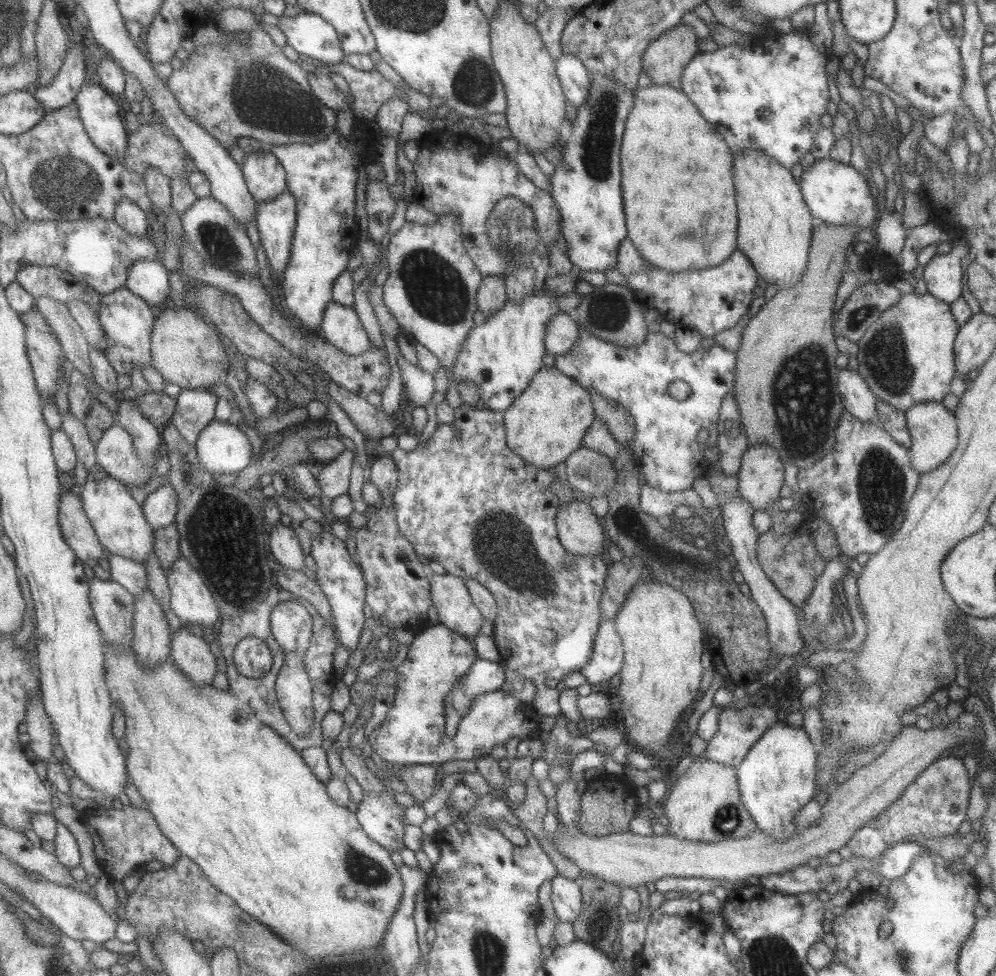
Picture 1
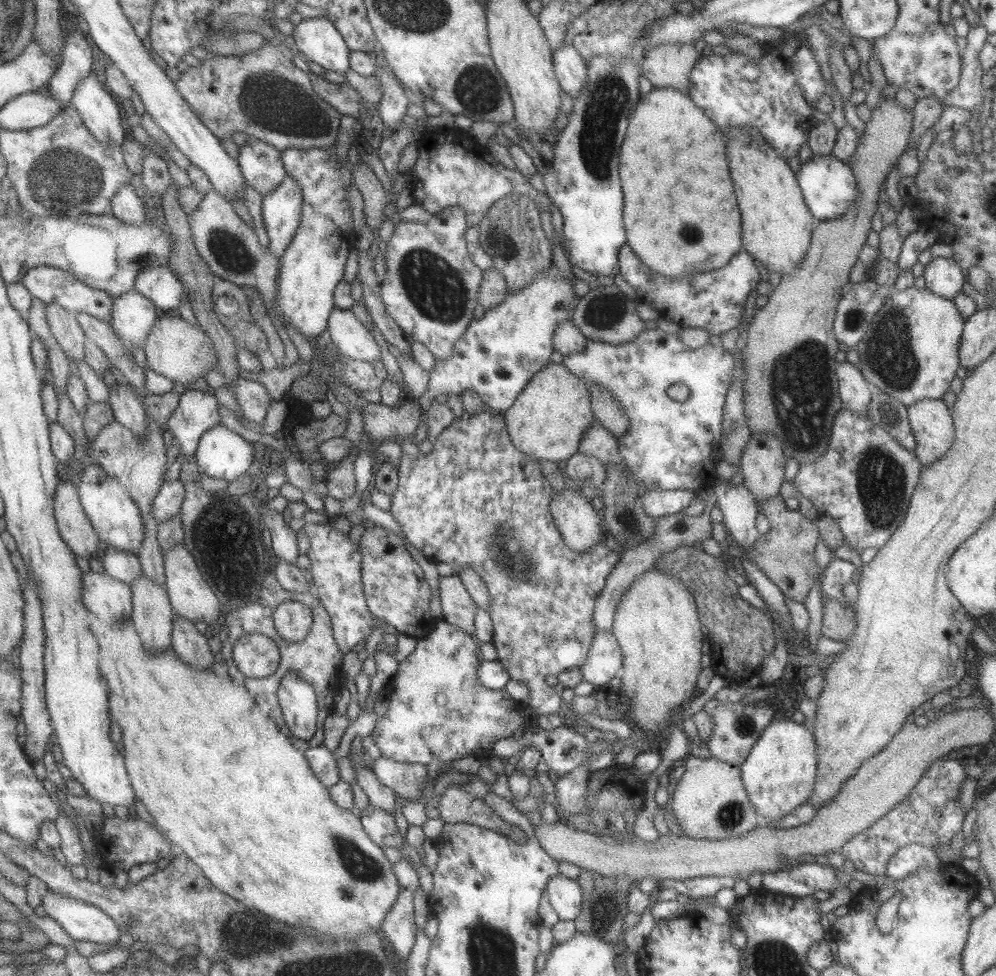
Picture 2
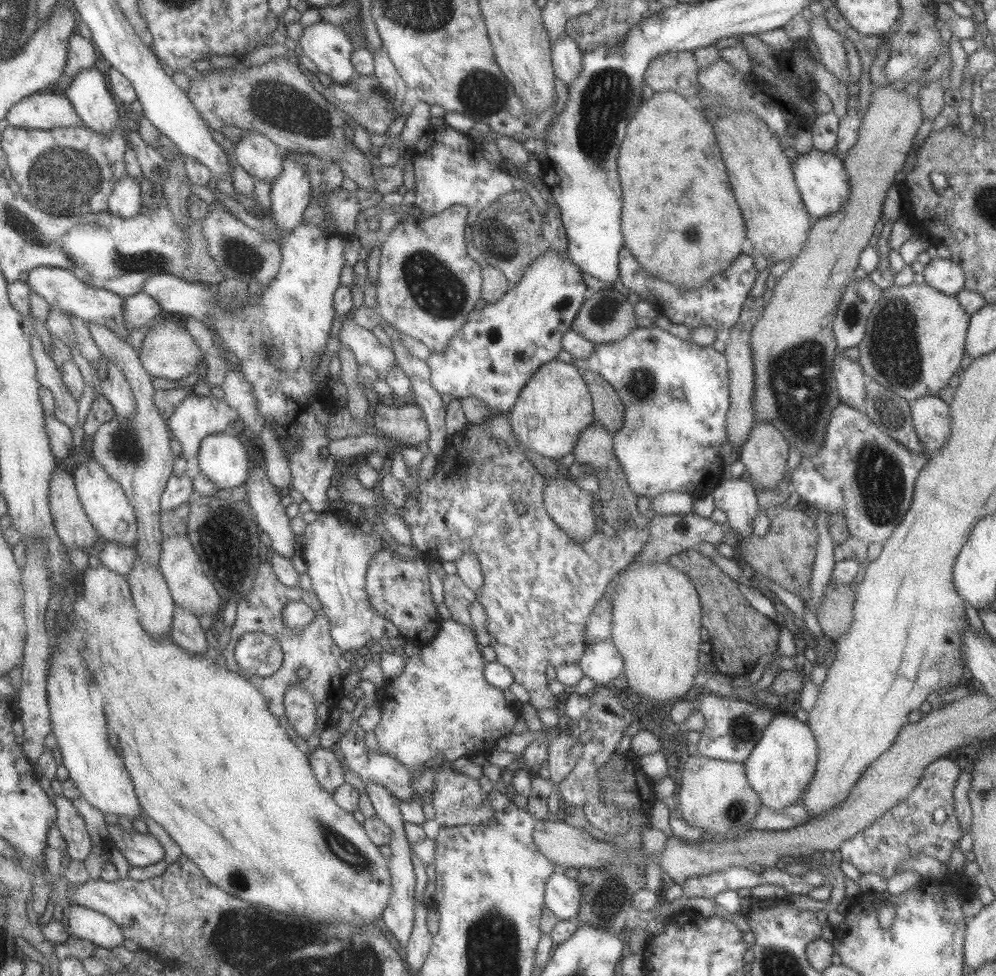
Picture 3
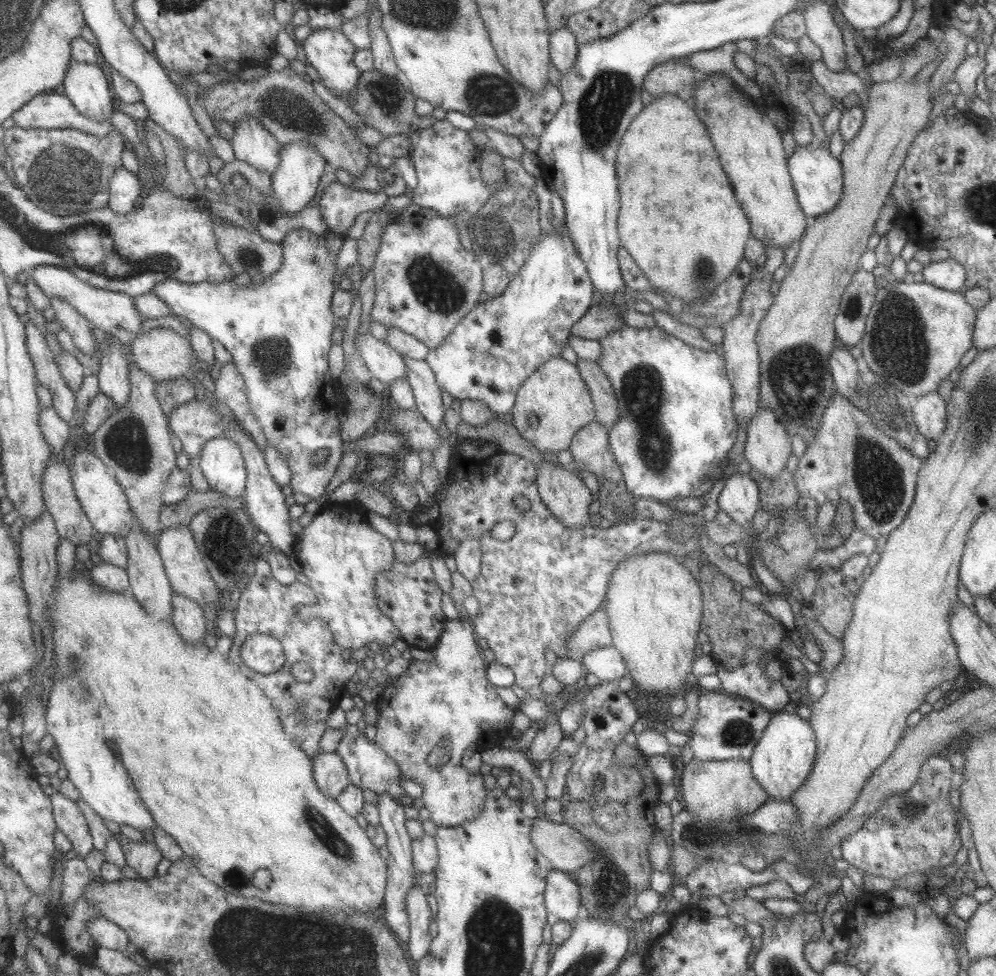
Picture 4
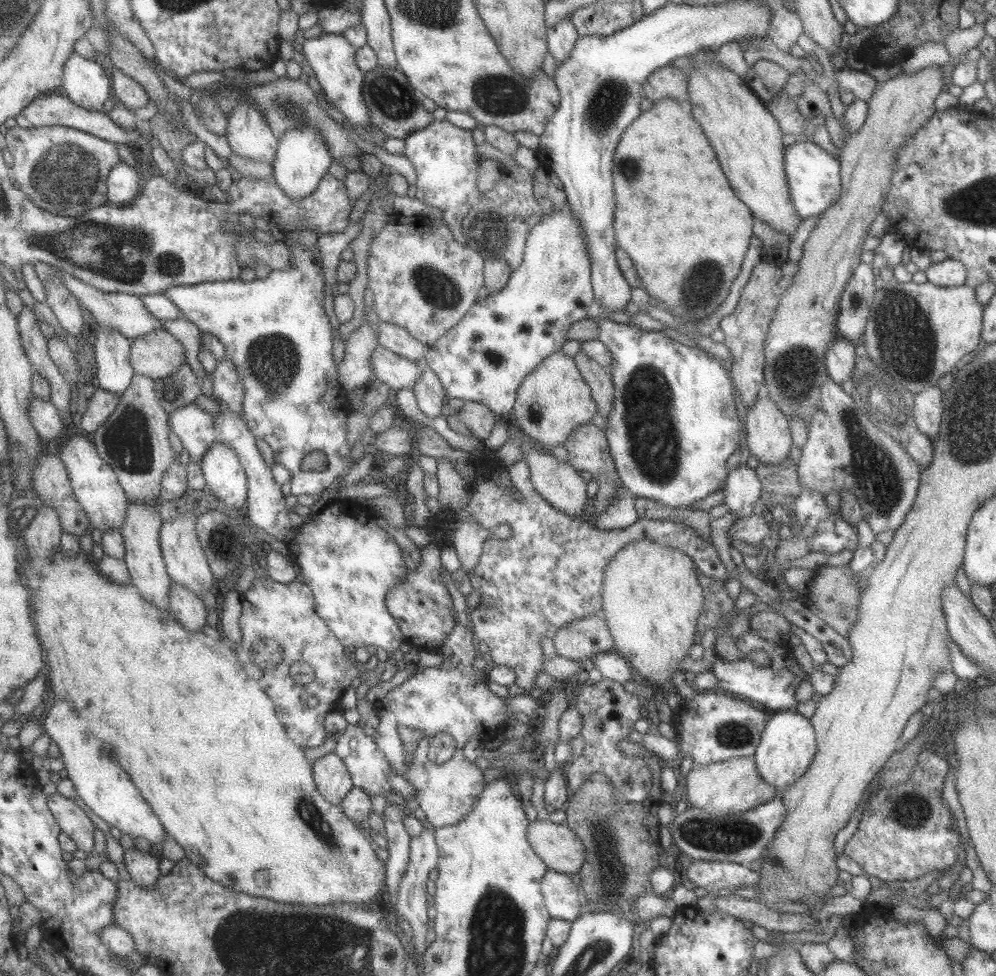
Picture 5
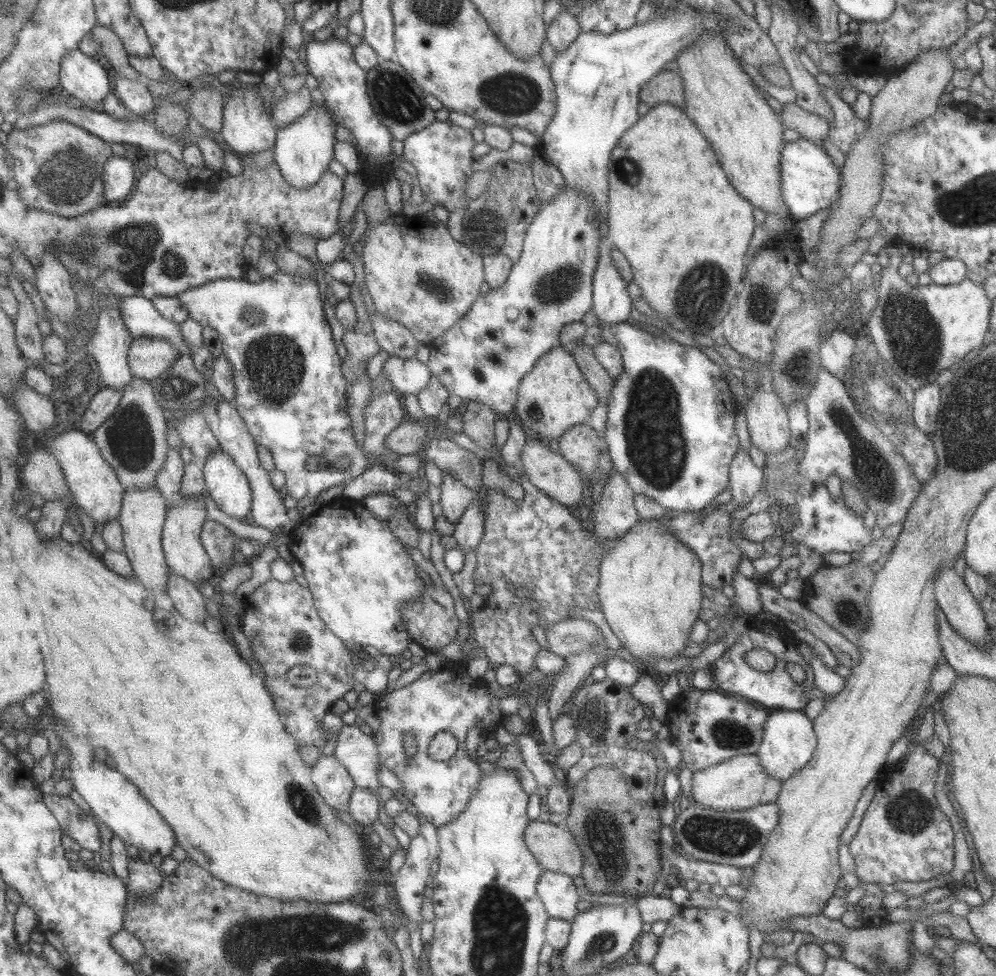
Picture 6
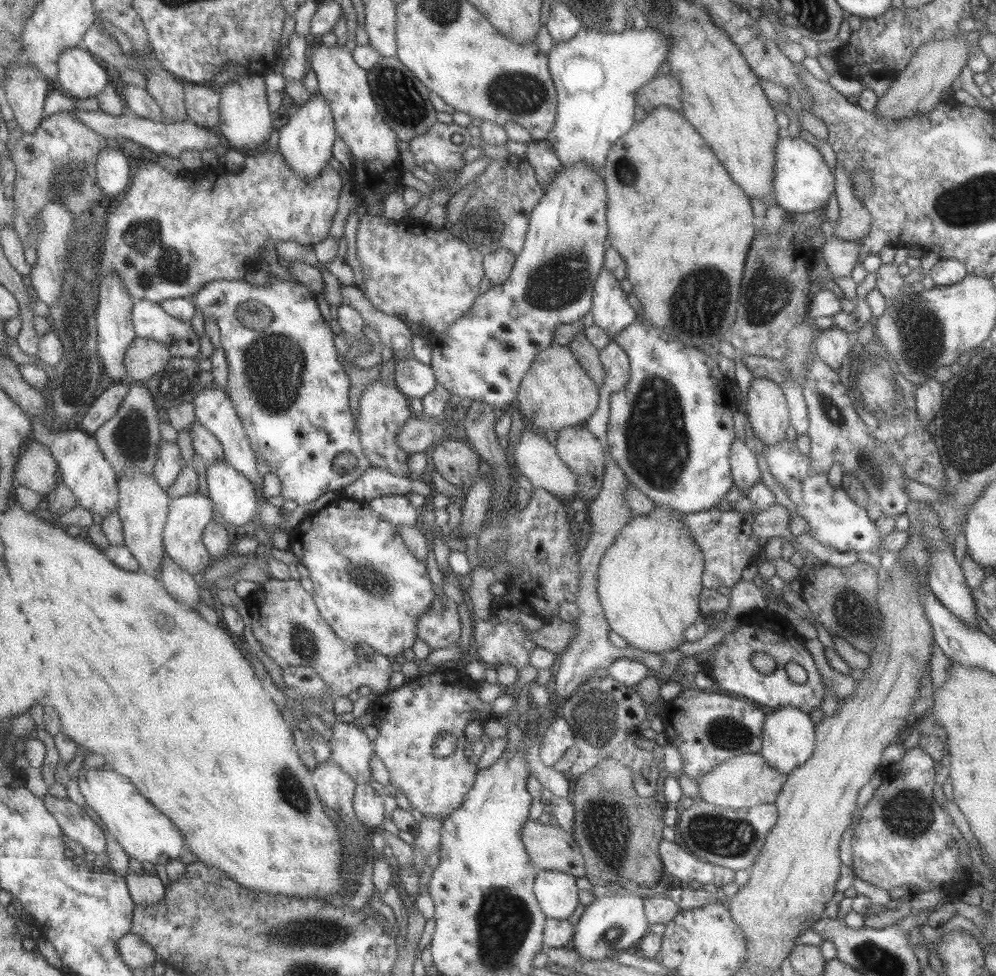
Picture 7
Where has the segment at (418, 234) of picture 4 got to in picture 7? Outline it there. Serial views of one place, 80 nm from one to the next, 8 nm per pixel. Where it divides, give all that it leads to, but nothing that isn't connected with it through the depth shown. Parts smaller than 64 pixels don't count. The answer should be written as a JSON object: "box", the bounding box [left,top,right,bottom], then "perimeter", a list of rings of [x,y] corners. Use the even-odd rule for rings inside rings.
{"box":[356,213,484,341],"perimeter":[[[365,213],[358,221],[356,226],[356,254],[362,267],[362,275],[365,286],[365,296],[369,302],[377,309],[389,316],[395,316],[406,324],[412,335],[423,337],[425,340],[430,341],[433,336],[442,334],[455,320],[460,319],[469,307],[473,304],[475,297],[479,295],[479,282],[484,277],[484,270],[482,267],[483,255],[476,249],[469,248],[469,246],[455,238],[447,229],[433,229],[431,226],[424,222],[414,222],[409,216],[402,219],[388,219],[383,216],[369,216]]]}

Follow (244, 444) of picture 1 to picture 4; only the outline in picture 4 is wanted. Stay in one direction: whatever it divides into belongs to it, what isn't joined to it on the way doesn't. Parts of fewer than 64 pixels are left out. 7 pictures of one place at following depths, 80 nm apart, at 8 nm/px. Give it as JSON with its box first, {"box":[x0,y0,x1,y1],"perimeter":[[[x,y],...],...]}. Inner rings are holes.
{"box":[198,437,246,498],"perimeter":[[[213,437],[203,443],[198,468],[212,491],[230,498],[242,496],[246,470],[241,449],[230,438]]]}

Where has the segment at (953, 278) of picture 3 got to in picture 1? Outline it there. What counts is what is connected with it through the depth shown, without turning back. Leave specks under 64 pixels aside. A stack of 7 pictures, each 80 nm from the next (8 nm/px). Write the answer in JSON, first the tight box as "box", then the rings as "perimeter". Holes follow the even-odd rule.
{"box":[922,251,963,304],"perimeter":[[[949,251],[946,254],[935,253],[922,270],[922,280],[926,285],[926,292],[945,304],[951,304],[962,296],[961,282],[963,272],[959,260],[961,254]]]}

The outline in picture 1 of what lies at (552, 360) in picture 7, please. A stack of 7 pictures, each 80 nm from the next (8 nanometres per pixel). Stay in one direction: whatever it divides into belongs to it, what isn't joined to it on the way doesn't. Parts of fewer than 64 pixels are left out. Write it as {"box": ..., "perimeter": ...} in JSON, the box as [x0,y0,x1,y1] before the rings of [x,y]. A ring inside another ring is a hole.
{"box":[502,366,596,470],"perimeter":[[[544,366],[502,415],[506,445],[525,463],[549,470],[582,445],[581,439],[596,417],[585,389],[554,367]]]}

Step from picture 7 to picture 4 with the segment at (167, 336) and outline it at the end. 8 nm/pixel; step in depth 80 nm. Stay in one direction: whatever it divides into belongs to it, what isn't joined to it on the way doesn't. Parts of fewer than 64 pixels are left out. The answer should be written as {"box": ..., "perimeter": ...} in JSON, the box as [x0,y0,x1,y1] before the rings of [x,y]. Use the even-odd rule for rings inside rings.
{"box":[31,265,143,345],"perimeter":[[[41,265],[31,270],[34,281],[43,289],[49,298],[59,297],[65,302],[74,306],[96,328],[111,334],[123,342],[123,345],[130,344],[138,335],[143,319],[135,310],[133,297],[123,294],[123,291],[112,291],[103,287],[96,287],[88,283],[74,271],[55,265]]]}

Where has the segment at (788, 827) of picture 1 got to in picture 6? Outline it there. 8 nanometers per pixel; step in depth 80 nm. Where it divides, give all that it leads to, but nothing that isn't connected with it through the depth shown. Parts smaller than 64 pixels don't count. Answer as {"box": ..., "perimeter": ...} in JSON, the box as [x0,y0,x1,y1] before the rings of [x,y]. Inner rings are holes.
{"box":[755,709,816,783],"perimeter":[[[778,709],[769,711],[755,755],[765,774],[782,783],[811,760],[815,747],[816,736],[811,717],[804,715],[800,710]]]}

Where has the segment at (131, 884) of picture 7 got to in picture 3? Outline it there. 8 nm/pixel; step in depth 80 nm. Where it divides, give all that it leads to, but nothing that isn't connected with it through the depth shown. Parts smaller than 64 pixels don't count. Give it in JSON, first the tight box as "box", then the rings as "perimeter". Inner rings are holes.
{"box":[109,824,165,868],"perimeter":[[[121,824],[109,826],[110,841],[123,852],[127,863],[132,867],[144,868],[147,864],[155,864],[165,856],[165,851],[158,840],[150,833],[141,834],[132,829],[125,832]]]}

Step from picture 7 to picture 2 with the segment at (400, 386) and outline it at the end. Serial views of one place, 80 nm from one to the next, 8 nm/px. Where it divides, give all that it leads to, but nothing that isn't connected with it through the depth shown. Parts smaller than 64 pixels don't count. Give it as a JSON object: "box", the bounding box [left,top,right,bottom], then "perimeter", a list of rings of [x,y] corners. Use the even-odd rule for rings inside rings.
{"box":[327,307,381,362],"perimeter":[[[333,307],[327,318],[327,332],[336,353],[352,361],[375,362],[381,360],[377,342],[368,328],[355,318],[353,309]]]}

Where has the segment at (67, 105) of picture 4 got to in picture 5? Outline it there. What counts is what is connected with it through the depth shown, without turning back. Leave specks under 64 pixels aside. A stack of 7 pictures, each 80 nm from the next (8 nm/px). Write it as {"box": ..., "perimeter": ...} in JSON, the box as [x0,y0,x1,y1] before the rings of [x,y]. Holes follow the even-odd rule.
{"box":[15,94,143,144],"perimeter":[[[53,94],[36,98],[26,109],[23,109],[23,112],[19,114],[19,116],[16,116],[15,119],[17,120],[17,125],[22,128],[71,127],[76,130],[89,132],[89,134],[93,134],[95,137],[104,138],[111,142],[118,142],[119,144],[133,144],[138,137],[143,136],[143,134],[136,129],[133,129],[133,131],[123,130],[123,127],[119,126],[108,114],[91,112],[75,104],[66,94]]]}

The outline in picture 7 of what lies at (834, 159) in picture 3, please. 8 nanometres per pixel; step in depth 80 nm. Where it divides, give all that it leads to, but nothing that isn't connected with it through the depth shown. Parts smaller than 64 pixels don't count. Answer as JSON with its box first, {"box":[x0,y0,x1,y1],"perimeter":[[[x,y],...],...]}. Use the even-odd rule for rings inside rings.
{"box":[772,134,835,214],"perimeter":[[[782,134],[776,144],[774,175],[772,180],[773,198],[776,204],[788,213],[803,214],[826,206],[834,192],[835,177],[827,167],[815,146],[800,137]]]}

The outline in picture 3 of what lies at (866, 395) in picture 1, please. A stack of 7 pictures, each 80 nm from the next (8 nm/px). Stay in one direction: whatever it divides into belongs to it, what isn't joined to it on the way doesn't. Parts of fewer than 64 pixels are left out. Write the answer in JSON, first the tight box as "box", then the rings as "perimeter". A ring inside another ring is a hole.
{"box":[833,351,865,409],"perimeter":[[[838,351],[833,358],[833,374],[837,380],[837,392],[841,403],[859,409],[861,402],[865,401],[865,382],[863,372],[857,362],[851,362],[841,356]]]}

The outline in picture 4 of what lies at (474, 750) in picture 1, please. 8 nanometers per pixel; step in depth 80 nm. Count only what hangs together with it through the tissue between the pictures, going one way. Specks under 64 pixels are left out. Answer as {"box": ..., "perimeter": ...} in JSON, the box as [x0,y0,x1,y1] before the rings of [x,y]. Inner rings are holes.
{"box":[373,618,515,827],"perimeter":[[[469,618],[447,620],[437,642],[434,642],[434,647],[430,650],[433,658],[423,661],[411,658],[405,672],[402,672],[390,687],[383,689],[374,700],[378,719],[374,724],[376,735],[373,742],[395,761],[403,778],[421,784],[423,792],[420,800],[423,808],[429,812],[428,820],[433,822],[435,827],[460,826],[463,822],[475,821],[475,818],[481,815],[487,794],[483,777],[479,771],[476,774],[468,772],[459,761],[467,746],[477,744],[481,749],[497,743],[501,737],[509,736],[515,714],[515,710],[503,703],[495,687],[486,679],[487,665],[477,643],[477,636]],[[442,740],[446,740],[450,745],[449,760],[441,766],[429,766],[426,756]]]}

